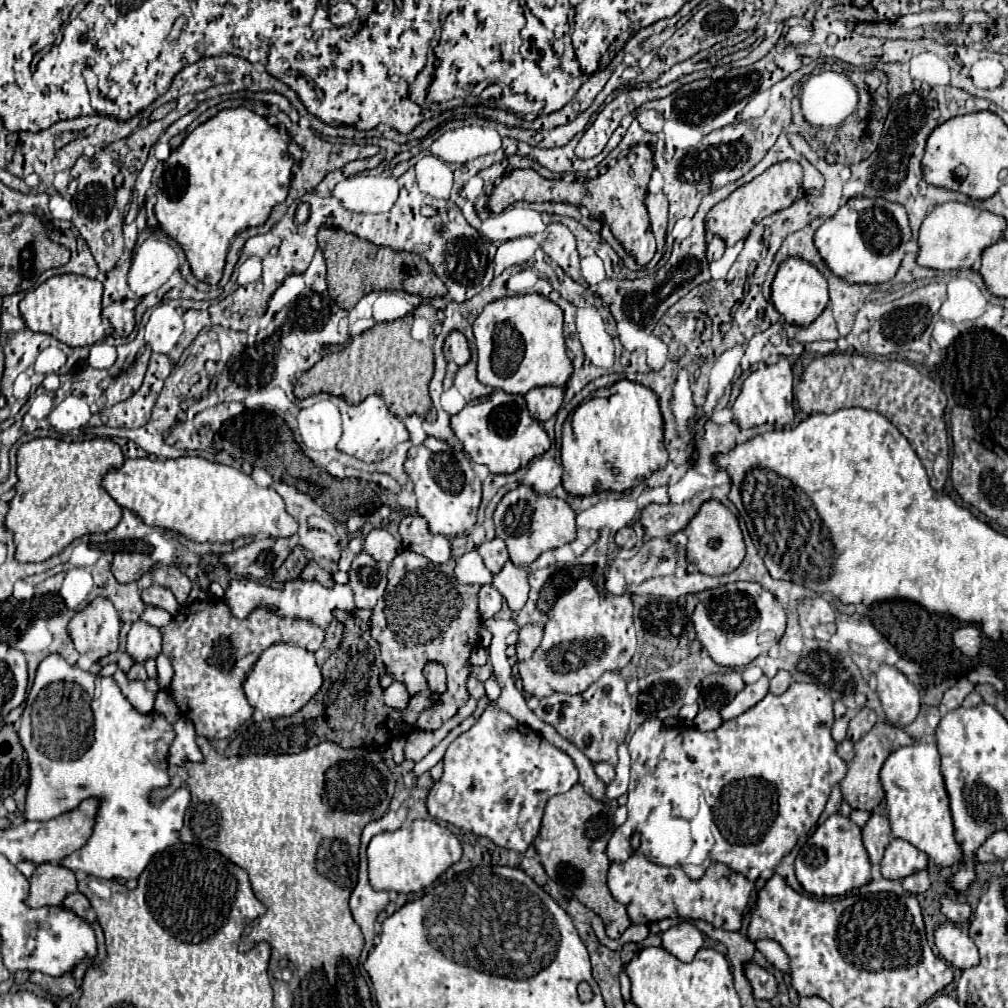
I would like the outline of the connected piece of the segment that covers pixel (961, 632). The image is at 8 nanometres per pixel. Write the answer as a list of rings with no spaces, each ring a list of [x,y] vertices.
[[[963,625],[953,633],[953,643],[965,657],[977,657],[981,647],[981,633],[975,625]]]

